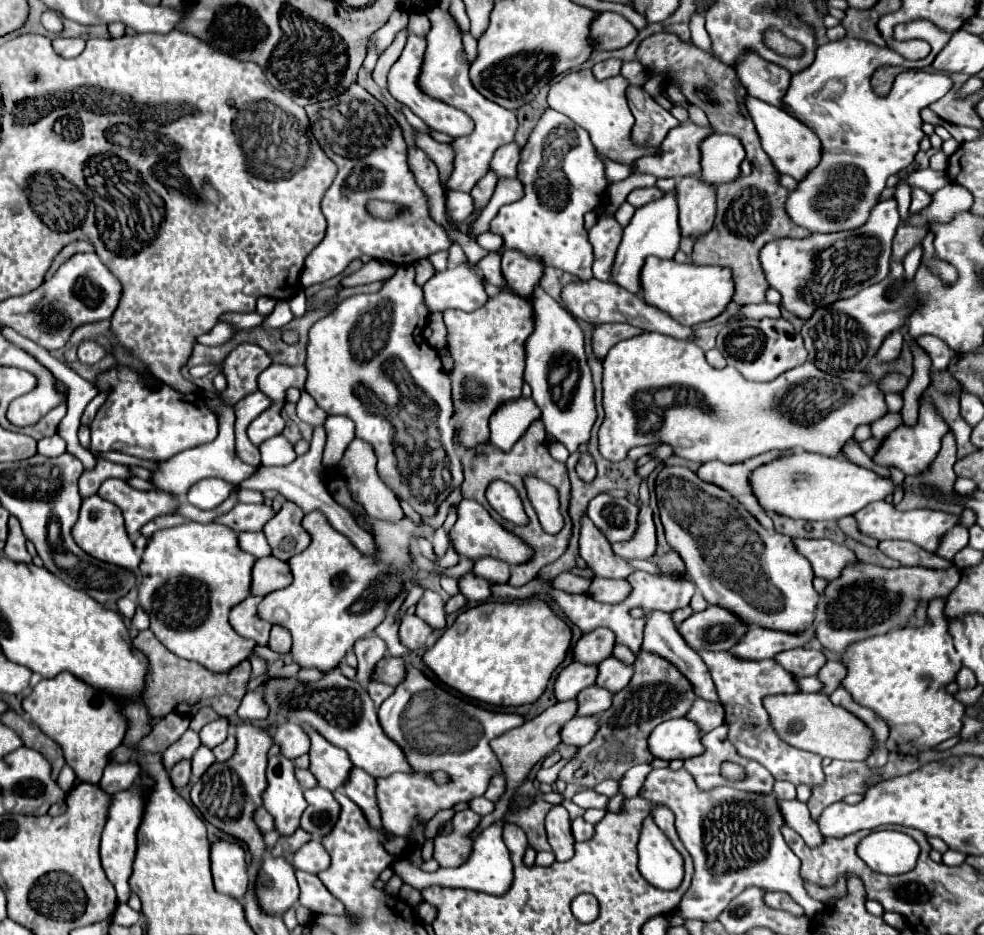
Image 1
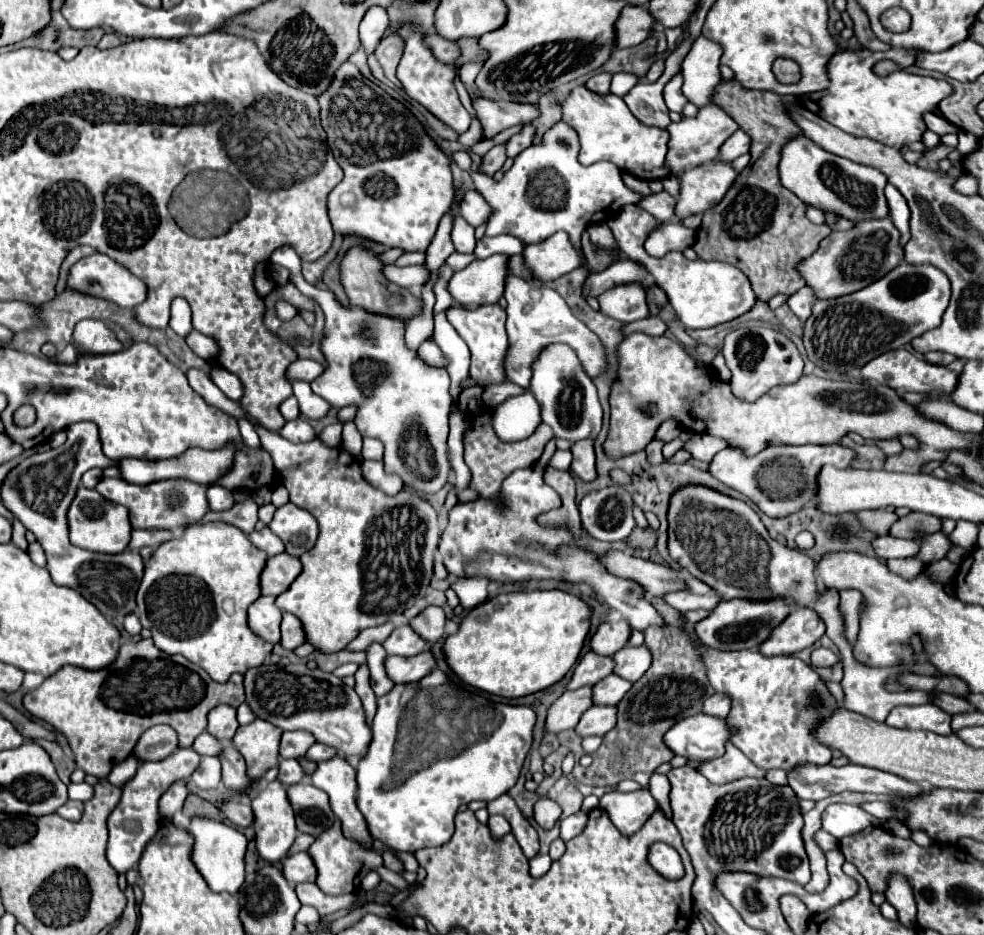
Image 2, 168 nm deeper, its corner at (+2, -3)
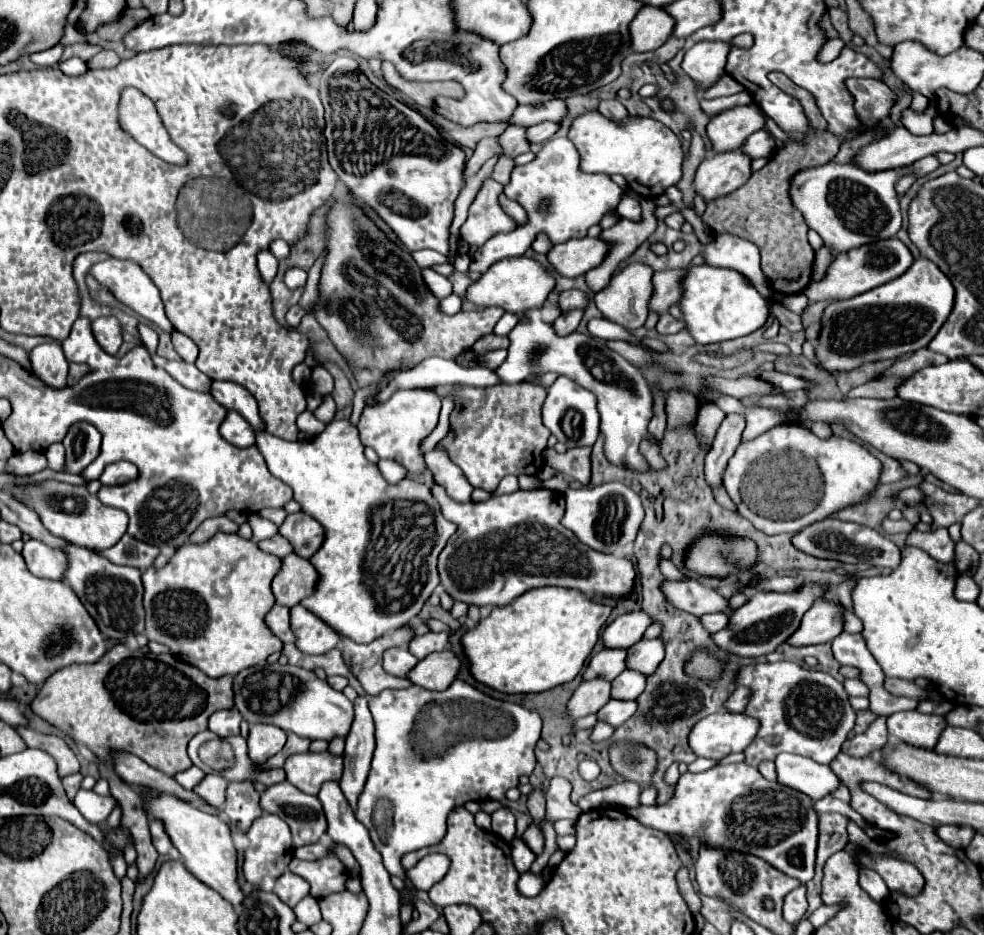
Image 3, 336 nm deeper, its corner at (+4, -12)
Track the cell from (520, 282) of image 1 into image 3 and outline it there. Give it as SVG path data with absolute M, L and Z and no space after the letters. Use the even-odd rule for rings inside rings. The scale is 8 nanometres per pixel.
M599 238L567 240L549 250L547 262L559 276L577 278L577 276L583 276L593 266L601 264L607 250L609 246Z

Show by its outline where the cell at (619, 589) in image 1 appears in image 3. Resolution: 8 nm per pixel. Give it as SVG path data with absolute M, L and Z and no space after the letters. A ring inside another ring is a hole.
M795 662L749 664L735 674L735 684L749 688L751 696L745 716L759 720L755 740L743 750L745 764L749 766L757 768L765 760L775 760L781 752L831 764L855 724L855 712L847 702L843 684L827 672L807 670Z

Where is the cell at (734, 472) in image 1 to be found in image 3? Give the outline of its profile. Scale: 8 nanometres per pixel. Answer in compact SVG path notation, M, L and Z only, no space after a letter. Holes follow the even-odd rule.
M775 426L757 436L753 442L739 444L723 472L723 488L735 502L741 516L751 520L757 530L773 536L783 532L799 532L805 526L823 520L831 512L865 501L875 490L881 470L881 462L857 442L837 436L821 440L805 428Z

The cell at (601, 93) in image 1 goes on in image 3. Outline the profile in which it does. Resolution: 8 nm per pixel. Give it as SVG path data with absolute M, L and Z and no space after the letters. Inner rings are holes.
M593 110L573 120L567 136L579 150L583 172L621 174L629 188L643 198L661 196L681 178L681 140L657 120L627 116L627 122L615 122Z

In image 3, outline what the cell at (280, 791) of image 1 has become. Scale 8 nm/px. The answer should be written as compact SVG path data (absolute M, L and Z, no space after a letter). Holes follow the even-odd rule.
M265 812L251 824L247 838L249 848L245 850L243 864L245 878L251 884L259 884L263 876L279 878L293 858L291 830L285 820Z

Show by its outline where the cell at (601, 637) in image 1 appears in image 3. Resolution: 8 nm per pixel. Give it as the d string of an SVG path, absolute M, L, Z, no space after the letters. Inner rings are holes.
M631 612L615 618L605 630L603 630L603 646L613 650L627 650L633 644L637 644L643 638L645 628L651 624L649 616L643 612Z

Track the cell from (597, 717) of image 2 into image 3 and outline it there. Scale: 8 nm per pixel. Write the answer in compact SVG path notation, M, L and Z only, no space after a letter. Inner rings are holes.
M609 700L599 712L597 712L597 720L611 724L613 728L619 728L629 716L633 716L633 712L637 710L637 702L625 702L625 700Z

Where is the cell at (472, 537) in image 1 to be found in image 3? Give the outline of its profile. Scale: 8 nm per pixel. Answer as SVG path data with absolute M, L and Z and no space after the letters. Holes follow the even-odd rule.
M439 484L433 486L433 492L441 506L441 514L457 524L457 532L439 554L441 586L453 600L477 606L503 606L511 604L527 590L543 586L575 588L585 596L615 600L633 594L637 574L627 558L589 550L561 524L565 514L563 494L533 488L493 496L485 502L459 504L451 500Z

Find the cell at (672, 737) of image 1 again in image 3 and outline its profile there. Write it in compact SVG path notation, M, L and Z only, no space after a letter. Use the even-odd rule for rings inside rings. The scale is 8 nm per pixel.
M717 712L699 720L689 734L689 748L697 758L721 760L733 752L743 752L757 734L751 716Z

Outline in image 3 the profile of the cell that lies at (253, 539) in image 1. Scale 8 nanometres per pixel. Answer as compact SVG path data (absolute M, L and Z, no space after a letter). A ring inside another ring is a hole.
M275 534L275 536L269 538L269 540L257 542L257 546L259 546L263 552L273 554L273 556L277 556L277 558L285 558L285 556L289 556L289 554L293 552L293 550L289 548L289 542L287 542L283 536L279 536L279 534Z

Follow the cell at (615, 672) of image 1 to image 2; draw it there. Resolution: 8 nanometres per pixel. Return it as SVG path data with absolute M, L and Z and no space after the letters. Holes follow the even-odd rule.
M641 645L641 647L623 647L615 659L615 673L621 675L623 679L637 681L649 667L651 667L651 651Z

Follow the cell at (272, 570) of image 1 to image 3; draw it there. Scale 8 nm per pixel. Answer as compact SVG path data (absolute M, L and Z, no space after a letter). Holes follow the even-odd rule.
M289 554L281 570L275 574L271 582L271 590L275 594L275 602L281 606L295 606L309 594L313 594L317 582L317 570L311 566L309 560L299 558L297 554Z

